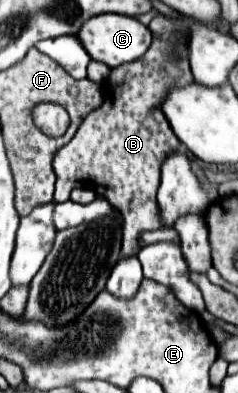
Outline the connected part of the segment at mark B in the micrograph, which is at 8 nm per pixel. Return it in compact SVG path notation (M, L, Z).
M154 16L148 24L154 40L146 54L146 58L140 58L138 62L122 64L114 68L108 76L106 84L106 98L100 108L92 110L78 126L76 136L58 150L54 156L54 172L56 172L56 192L54 200L64 202L70 200L70 192L74 188L86 188L96 192L98 196L106 198L114 208L120 210L124 218L124 240L122 240L122 256L130 258L140 252L140 234L148 230L160 230L164 228L164 222L160 218L160 206L156 200L156 190L160 186L160 166L166 154L180 148L180 140L172 132L164 112L162 102L170 94L172 88L184 88L194 82L192 70L190 70L190 58L188 58L188 44L190 44L190 28L196 20L180 16L176 20L170 20L168 16Z

